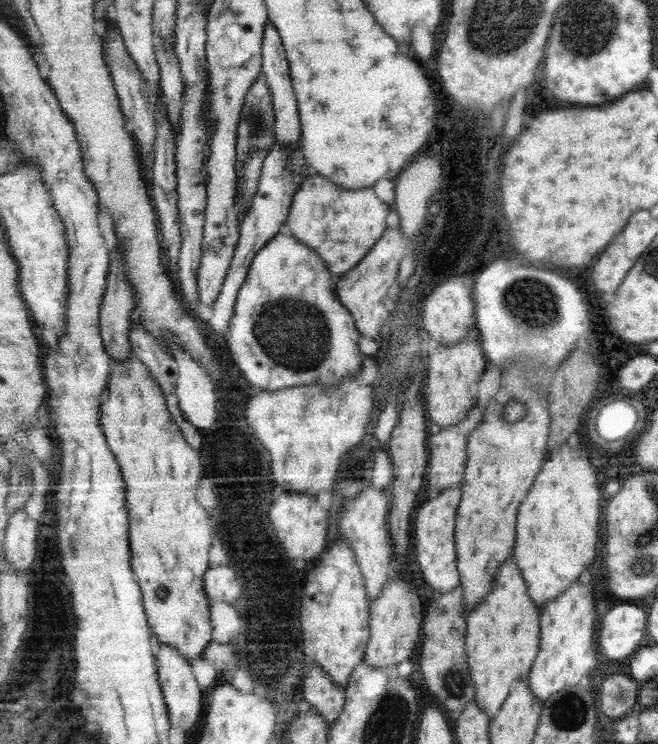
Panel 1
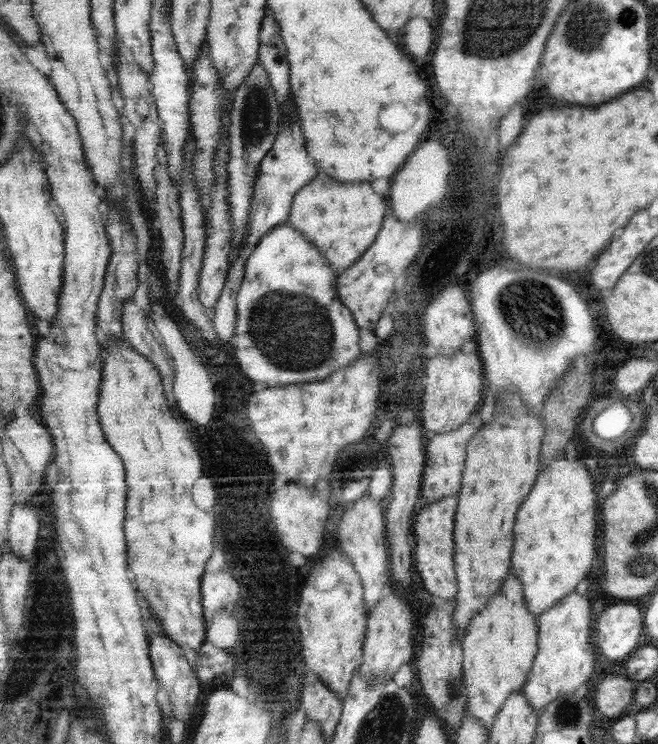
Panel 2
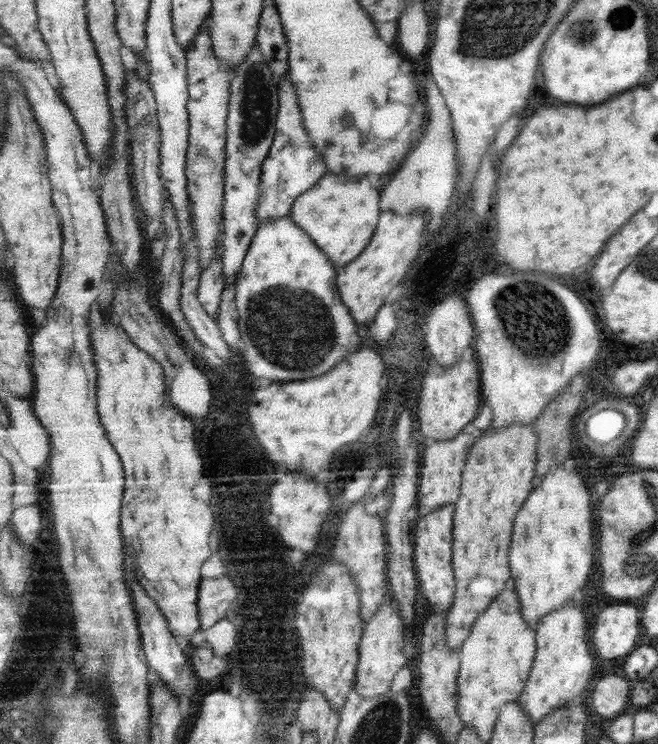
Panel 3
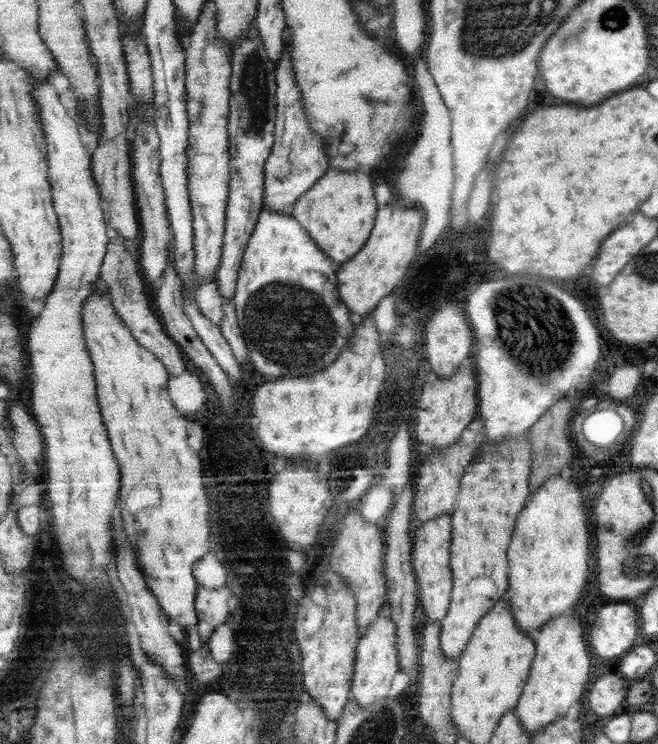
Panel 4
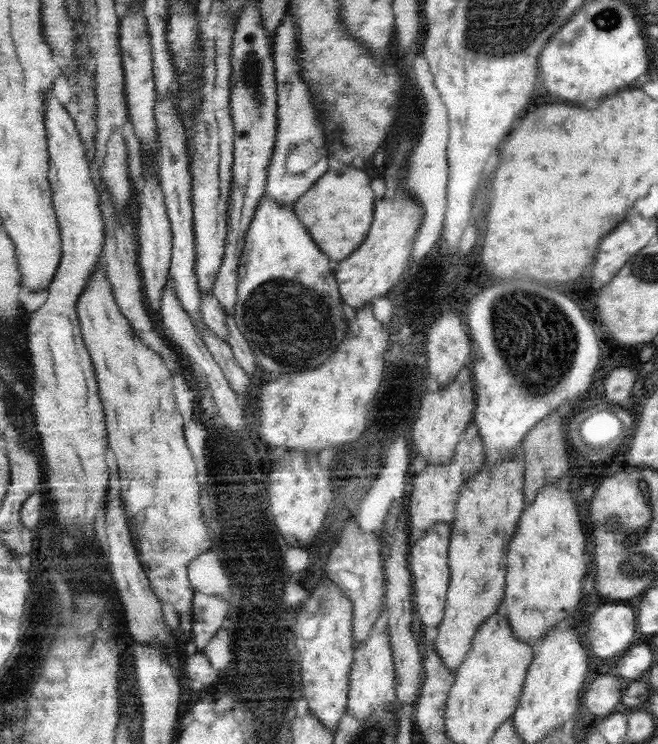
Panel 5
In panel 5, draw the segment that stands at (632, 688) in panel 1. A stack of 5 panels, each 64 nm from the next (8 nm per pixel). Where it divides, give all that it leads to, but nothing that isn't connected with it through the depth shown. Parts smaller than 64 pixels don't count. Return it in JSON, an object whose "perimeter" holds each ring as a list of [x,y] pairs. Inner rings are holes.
{"perimeter":[[[599,676],[594,680],[584,694],[584,702],[594,715],[607,716],[615,712],[622,703],[622,692],[626,680],[617,676]]]}

